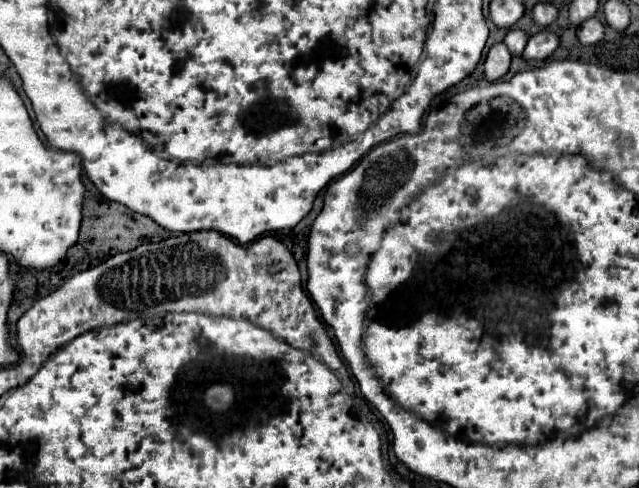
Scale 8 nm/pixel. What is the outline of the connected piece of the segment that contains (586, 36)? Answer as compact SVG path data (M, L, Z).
M589 18L585 20L585 24L581 24L581 28L577 28L577 38L583 46L591 46L603 40L603 30L605 28L597 18Z

